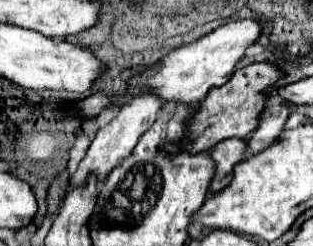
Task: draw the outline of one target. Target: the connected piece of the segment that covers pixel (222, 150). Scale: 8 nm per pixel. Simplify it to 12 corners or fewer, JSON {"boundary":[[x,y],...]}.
{"boundary":[[227,139],[211,149],[215,175],[209,193],[231,181],[231,167],[245,159],[243,139]]}

